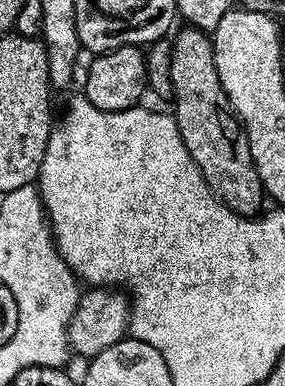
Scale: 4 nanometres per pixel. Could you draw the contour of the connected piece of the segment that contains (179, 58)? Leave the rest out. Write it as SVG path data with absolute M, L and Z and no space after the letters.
M180 29L172 37L172 115L180 127L184 147L188 147L196 167L202 169L215 197L233 213L253 218L264 202L262 180L252 159L252 147L248 147L246 128L230 106L228 95L224 95L220 75L216 75L211 34L203 29Z

